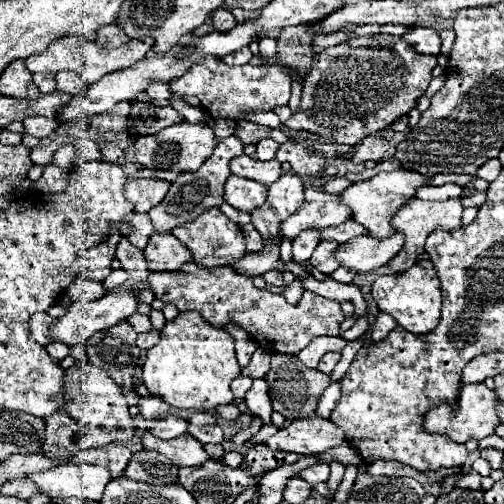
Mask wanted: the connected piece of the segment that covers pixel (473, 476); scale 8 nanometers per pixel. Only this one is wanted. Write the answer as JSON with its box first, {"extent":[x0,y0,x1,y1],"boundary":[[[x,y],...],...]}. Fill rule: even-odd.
{"extent":[455,469,481,489],"boundary":[[[473,469],[463,471],[459,475],[459,479],[455,481],[455,487],[461,487],[461,489],[479,489],[481,487],[481,475],[475,473]]]}

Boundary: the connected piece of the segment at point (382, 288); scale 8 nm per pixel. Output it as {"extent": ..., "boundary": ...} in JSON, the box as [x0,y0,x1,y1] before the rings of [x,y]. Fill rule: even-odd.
{"extent":[373,259,441,335],"boundary":[[[423,259],[415,263],[411,269],[407,269],[401,275],[387,275],[379,277],[373,285],[373,299],[381,311],[391,315],[401,327],[405,327],[409,333],[423,335],[437,327],[439,313],[441,313],[441,283],[435,273],[435,267],[429,259]]]}

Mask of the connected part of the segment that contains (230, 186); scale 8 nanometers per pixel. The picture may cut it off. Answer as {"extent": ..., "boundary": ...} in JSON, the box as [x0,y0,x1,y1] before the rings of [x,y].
{"extent":[225,175,267,213],"boundary":[[[231,175],[225,183],[225,201],[239,211],[251,213],[253,209],[257,209],[257,205],[263,205],[265,199],[267,199],[267,187],[253,179]]]}

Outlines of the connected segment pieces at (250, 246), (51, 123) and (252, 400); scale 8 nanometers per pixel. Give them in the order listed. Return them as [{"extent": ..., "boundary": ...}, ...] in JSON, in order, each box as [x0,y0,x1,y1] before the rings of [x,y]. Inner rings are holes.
[{"extent":[242,223,263,253],"boundary":[[[250,223],[242,227],[248,253],[257,253],[263,249],[263,239]]]},{"extent":[23,117,59,137],"boundary":[[[29,117],[23,123],[25,123],[27,129],[33,131],[35,137],[47,137],[59,127],[57,119],[45,119],[45,117]]]},{"extent":[245,379,271,423],"boundary":[[[255,379],[253,387],[245,395],[245,405],[251,415],[259,417],[263,423],[271,423],[271,401],[269,401],[269,389],[265,385],[265,379]]]}]

